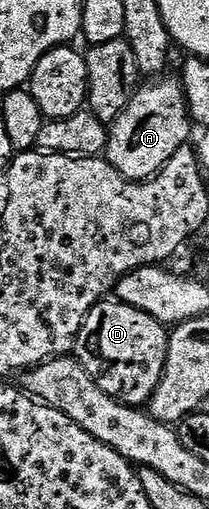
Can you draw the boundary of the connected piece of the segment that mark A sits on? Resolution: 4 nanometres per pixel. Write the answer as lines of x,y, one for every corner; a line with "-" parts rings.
167,79
144,83
121,110
119,117
109,124
105,159
126,180
150,180
179,148
188,143
187,135
193,129
193,121
187,110
183,85
178,79

